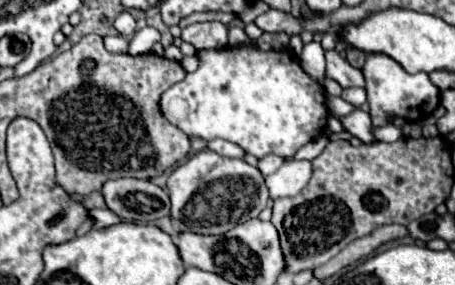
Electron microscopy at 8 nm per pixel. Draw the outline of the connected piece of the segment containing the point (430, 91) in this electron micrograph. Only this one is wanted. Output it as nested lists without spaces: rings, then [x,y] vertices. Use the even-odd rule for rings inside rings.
[[[369,54],[367,62],[363,66],[365,76],[365,90],[367,90],[367,102],[369,102],[369,114],[373,120],[373,126],[387,126],[391,120],[401,118],[409,122],[423,120],[439,106],[439,88],[429,80],[429,74],[407,74],[393,58],[385,54]]]

